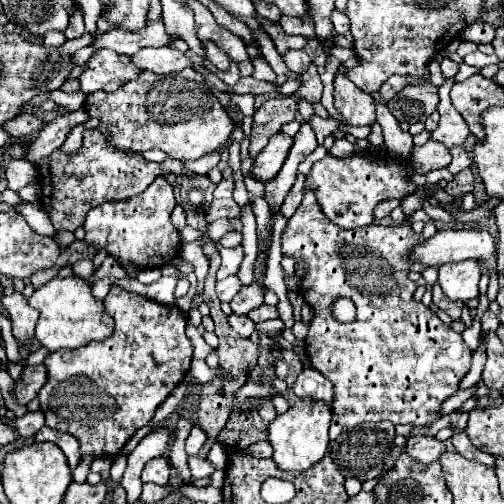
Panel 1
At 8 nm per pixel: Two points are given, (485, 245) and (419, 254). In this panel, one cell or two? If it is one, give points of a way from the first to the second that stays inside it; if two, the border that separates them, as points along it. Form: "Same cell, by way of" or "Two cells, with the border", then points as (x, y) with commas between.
Same cell, by way of (452, 243)

